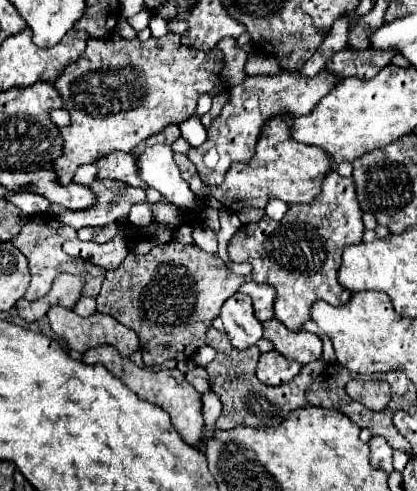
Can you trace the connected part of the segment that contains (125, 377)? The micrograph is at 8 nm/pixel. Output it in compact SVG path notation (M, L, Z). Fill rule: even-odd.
M99 345L91 347L83 353L83 363L101 363L113 377L121 379L133 393L137 393L141 399L165 409L171 417L171 423L175 431L183 437L183 441L195 445L201 439L203 429L203 415L201 415L201 395L185 381L185 375L181 375L179 369L163 369L163 371L149 371L137 367L131 359L125 359L119 355L119 351L111 345Z

